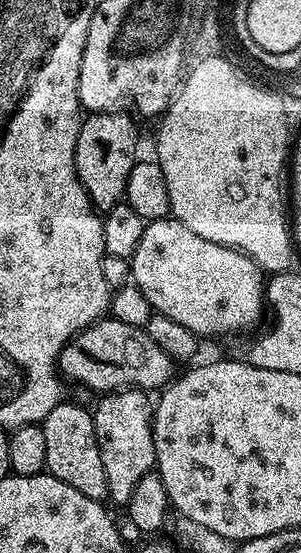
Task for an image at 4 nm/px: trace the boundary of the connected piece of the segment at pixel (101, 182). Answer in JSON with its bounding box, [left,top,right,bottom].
[74,110,139,214]

